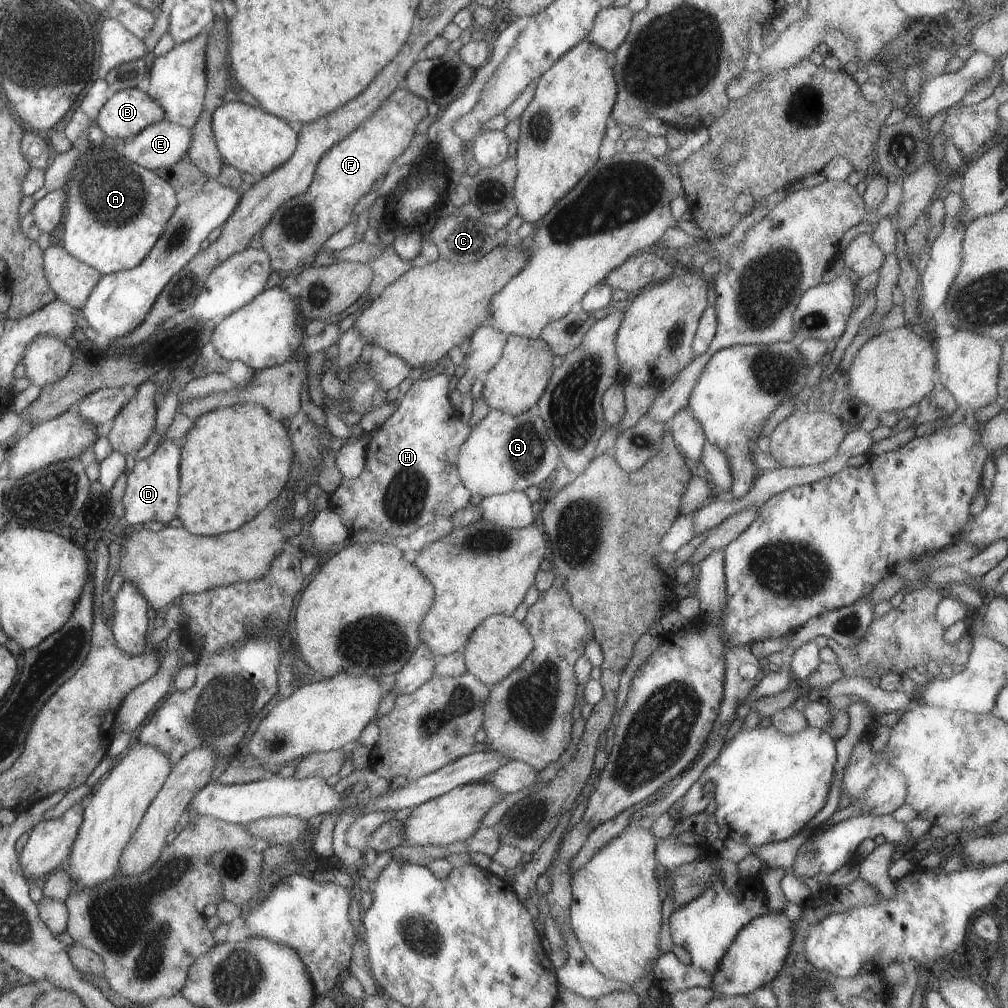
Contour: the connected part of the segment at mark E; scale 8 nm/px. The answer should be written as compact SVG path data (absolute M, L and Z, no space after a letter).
M163 119L155 124L150 124L131 137L131 141L123 146L116 148L115 152L127 158L131 162L142 166L151 171L167 170L176 162L181 160L181 157L188 152L191 146L191 130L179 124L171 124Z

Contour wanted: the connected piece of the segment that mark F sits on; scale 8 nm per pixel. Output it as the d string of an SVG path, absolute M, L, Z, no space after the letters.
M398 86L349 136L323 153L307 190L283 202L260 232L262 249L269 255L273 272L292 274L314 264L322 244L350 222L357 201L368 195L375 180L392 170L395 159L409 146L417 123L426 115L426 102Z

